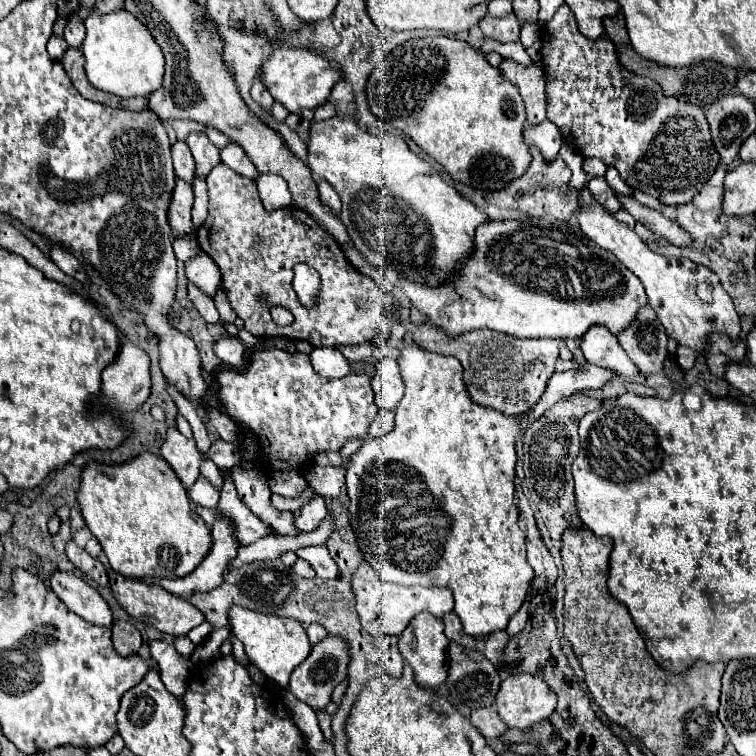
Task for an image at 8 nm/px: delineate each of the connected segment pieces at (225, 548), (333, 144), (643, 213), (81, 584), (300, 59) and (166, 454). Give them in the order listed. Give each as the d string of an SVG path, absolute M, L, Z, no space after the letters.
M216 510L214 516L216 520L212 526L212 538L214 538L212 550L194 572L176 580L164 580L164 578L144 578L144 580L148 584L154 582L162 586L166 592L174 596L184 596L184 598L188 598L194 592L210 592L218 588L224 582L226 568L236 558L240 540L236 538L236 530L232 522L222 512Z
M354 118L314 120L308 136L308 166L330 182L342 198L340 220L344 222L356 250L374 268L392 268L398 276L416 284L440 284L450 278L454 266L462 262L472 250L472 236L478 224L488 222L488 216L470 200L446 184L440 174L424 160L420 160L404 142L400 134L374 136L360 130Z
M618 196L622 206L638 220L642 222L646 228L650 228L652 232L664 236L668 242L672 242L674 246L680 246L680 248L688 248L692 246L692 238L686 230L682 230L674 220L670 220L668 216L664 216L662 212L658 210L652 210L652 208L646 208L642 206L640 202L636 202L634 198L626 198L626 196Z
M56 572L50 578L50 586L66 602L66 606L72 612L80 614L80 618L84 618L86 622L96 626L106 626L106 628L112 626L114 618L106 600L78 576Z
M280 46L274 48L270 58L262 64L262 76L272 98L282 102L290 112L298 112L302 108L314 110L322 106L328 100L334 84L340 80L340 70L314 50L302 46Z
M176 428L166 434L164 444L160 448L160 456L170 464L170 468L176 472L184 488L190 488L196 478L200 476L200 460L202 454L196 448L194 440L184 438Z

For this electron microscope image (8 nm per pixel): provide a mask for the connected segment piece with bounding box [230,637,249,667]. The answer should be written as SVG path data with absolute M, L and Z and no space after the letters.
M230 637L232 643L232 656L240 663L242 666L246 667L248 665L249 659L244 651L244 646L240 640L236 637Z

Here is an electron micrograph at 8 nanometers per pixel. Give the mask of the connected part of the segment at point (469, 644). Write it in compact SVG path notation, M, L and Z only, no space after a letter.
M454 612L446 614L442 620L444 620L444 624L446 624L446 630L444 630L444 632L446 632L448 640L452 640L452 642L456 642L456 644L464 644L466 648L474 648L476 640L472 640L472 636L468 636L468 634L462 630L460 618L456 618Z

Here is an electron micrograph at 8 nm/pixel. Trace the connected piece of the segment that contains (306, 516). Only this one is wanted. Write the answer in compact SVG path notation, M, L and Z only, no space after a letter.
M316 496L312 500L312 504L306 504L298 514L294 514L294 526L298 532L312 532L318 528L318 524L324 520L324 516L326 516L324 498Z

